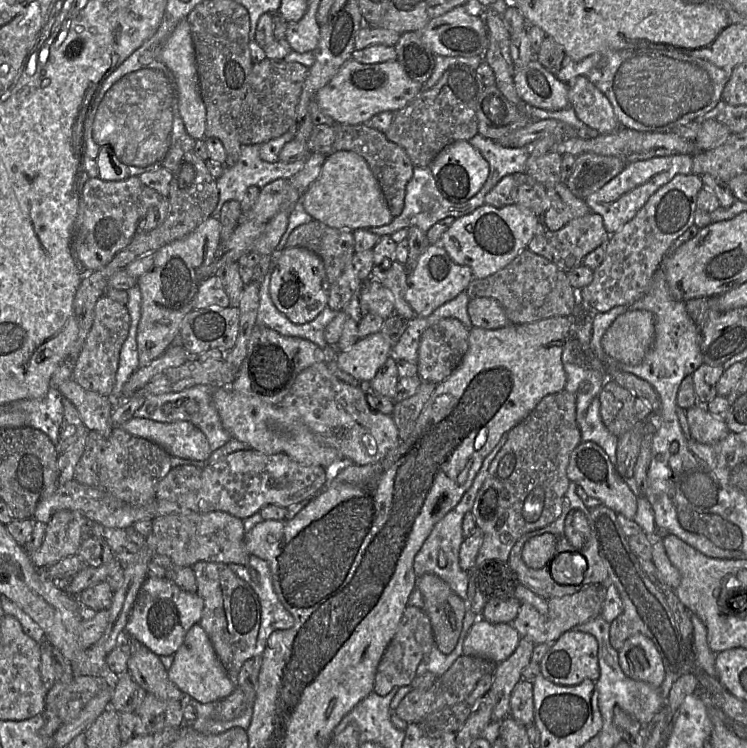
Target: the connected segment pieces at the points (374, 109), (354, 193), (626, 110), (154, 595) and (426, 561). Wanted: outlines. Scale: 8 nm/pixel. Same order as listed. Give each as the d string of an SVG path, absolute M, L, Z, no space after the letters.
M354 59L346 61L335 76L314 96L320 111L330 116L335 124L357 125L383 112L395 112L413 100L423 85L413 81L397 61L363 64Z
M352 151L328 155L320 175L301 197L305 211L331 228L354 231L389 224L393 220L379 182L366 160Z
M625 49L594 53L578 62L565 55L555 76L564 83L578 76L587 77L609 99L620 127L647 132L674 132L675 128L696 120L716 106L722 99L731 70L677 51Z
M147 577L137 594L132 610L128 616L128 620L125 625L125 634L127 637L142 643L158 656L174 655L182 645L189 629L193 625L199 624L203 613L203 607L203 599L197 593L190 593L181 589L166 577Z
M508 432L504 433L501 437L498 444L494 447L494 449L486 456L483 461L483 464L476 475L471 487L465 492L460 502L453 508L449 513L445 515L445 517L435 525L431 534L424 542L423 546L417 553L414 560L414 572L419 579L419 577L424 574L435 574L443 579L450 588L463 600L467 600L467 592L469 586L469 573L464 571L460 567L459 563L459 552L460 547L464 541L463 536L463 518L466 513L472 511L473 505L475 503L477 494L481 489L490 467L490 464L504 446L506 441L508 440Z

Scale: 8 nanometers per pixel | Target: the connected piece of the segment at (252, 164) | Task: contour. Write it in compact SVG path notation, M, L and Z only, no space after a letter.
M242 144L237 163L230 168L224 166L223 174L216 179L219 200L211 216L218 218L227 201L240 202L249 187L257 186L261 189L277 179L290 179L304 167L305 160L293 163L265 162L259 155L260 146Z

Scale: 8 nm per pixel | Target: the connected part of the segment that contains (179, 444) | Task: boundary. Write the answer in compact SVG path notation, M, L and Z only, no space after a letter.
M133 417L120 427L131 435L154 442L170 456L207 462L212 453L205 434L190 422L162 423Z

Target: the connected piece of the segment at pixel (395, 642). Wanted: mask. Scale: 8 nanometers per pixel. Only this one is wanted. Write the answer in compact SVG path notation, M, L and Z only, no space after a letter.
M410 606L403 612L397 632L389 643L376 671L373 691L387 695L394 687L411 685L424 654L415 639L415 631L424 610Z

